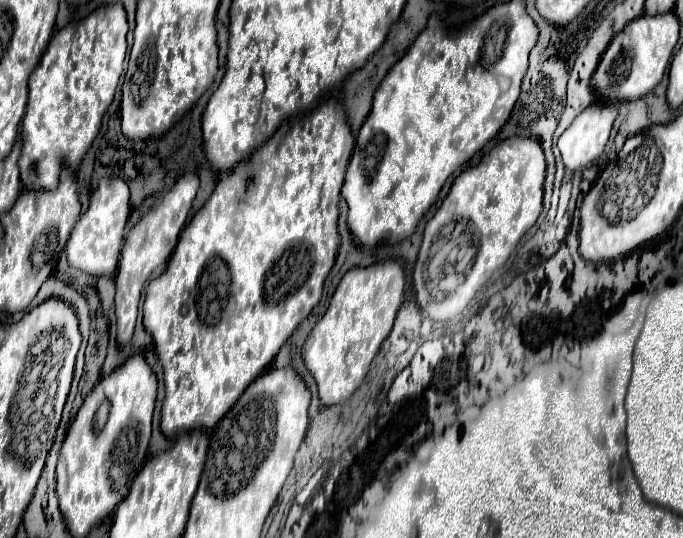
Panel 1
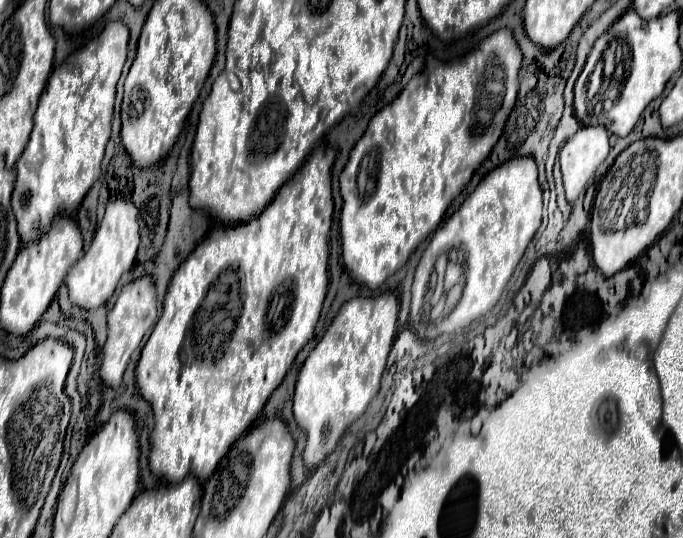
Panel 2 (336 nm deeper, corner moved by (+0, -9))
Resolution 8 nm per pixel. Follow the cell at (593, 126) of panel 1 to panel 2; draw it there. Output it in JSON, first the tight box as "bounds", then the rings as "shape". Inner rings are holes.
{"bounds":[559,126,609,202],"shape":[[[583,126],[559,150],[561,174],[567,202],[575,202],[599,164],[609,154],[609,130],[603,126]]]}

